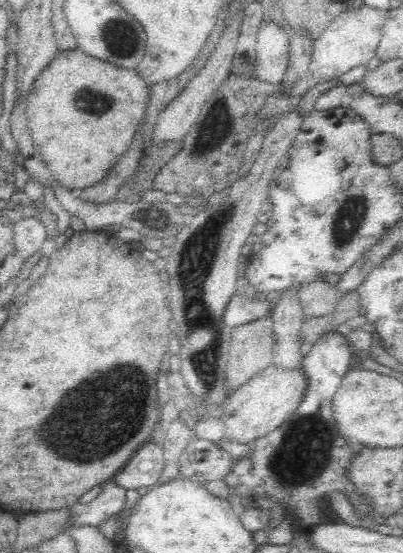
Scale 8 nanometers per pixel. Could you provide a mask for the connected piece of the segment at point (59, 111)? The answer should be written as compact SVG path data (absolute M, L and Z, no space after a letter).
M79 48L63 53L59 51L41 70L41 74L36 76L27 96L26 120L34 147L63 188L77 192L93 186L105 178L115 160L127 150L137 128L142 126L149 98L149 84L136 68L115 66L106 60L89 56Z

